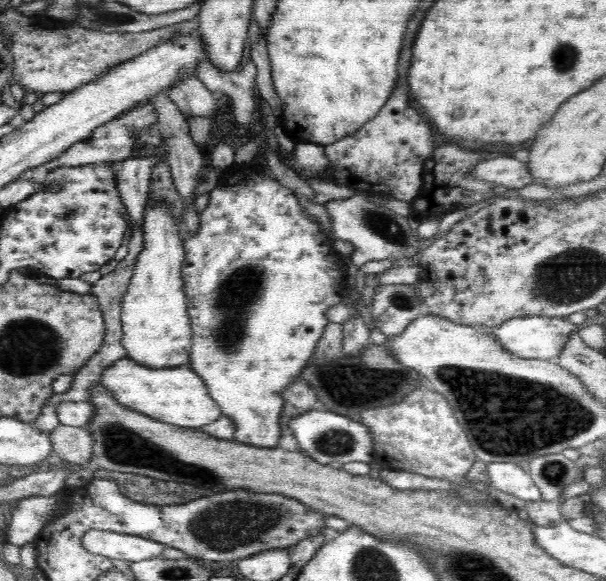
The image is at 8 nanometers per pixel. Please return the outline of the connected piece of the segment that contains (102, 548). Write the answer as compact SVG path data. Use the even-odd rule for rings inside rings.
M89 530L83 536L83 548L107 558L137 562L161 558L168 546L134 534L121 534L107 530Z

